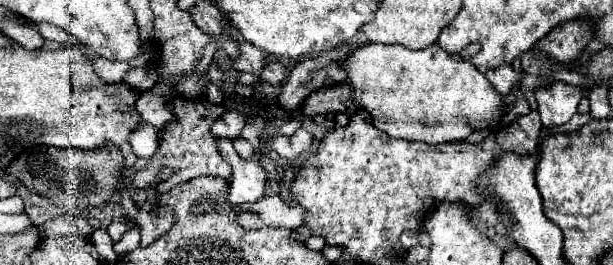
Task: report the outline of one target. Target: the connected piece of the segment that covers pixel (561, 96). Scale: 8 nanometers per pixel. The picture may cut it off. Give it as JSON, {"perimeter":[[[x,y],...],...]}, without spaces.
{"perimeter":[[[565,82],[537,90],[535,98],[543,127],[551,129],[571,120],[571,116],[577,112],[581,96],[583,92],[577,90],[577,86],[569,86]]]}

